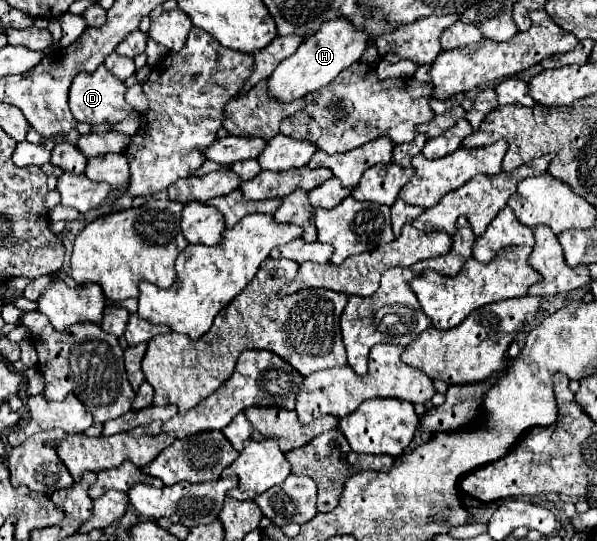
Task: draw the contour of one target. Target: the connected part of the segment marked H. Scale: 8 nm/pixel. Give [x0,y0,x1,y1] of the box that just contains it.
[268,18,368,102]

